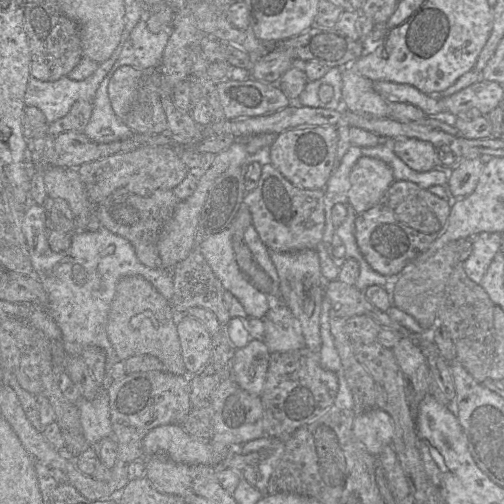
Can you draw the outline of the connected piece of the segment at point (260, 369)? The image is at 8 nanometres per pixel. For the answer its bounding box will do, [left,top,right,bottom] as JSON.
[230,340,271,396]

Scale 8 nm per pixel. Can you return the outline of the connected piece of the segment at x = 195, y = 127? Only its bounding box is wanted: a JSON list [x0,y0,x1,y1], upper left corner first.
[163,97,203,147]

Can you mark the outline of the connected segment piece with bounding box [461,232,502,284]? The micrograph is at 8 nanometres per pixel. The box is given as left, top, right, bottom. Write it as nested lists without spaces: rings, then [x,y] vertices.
[[[483,232],[471,238],[470,256],[461,263],[467,276],[479,284],[496,254],[501,250],[502,234]]]

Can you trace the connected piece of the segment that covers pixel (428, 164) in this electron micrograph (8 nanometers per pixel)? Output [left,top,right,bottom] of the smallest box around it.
[384,139,438,172]

